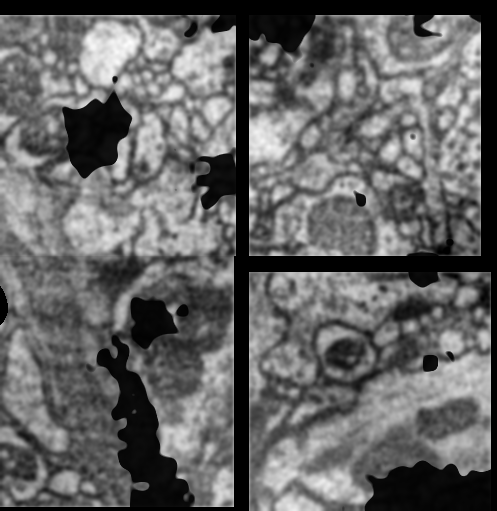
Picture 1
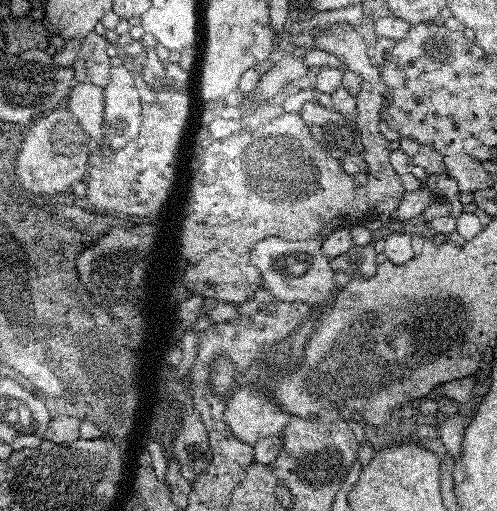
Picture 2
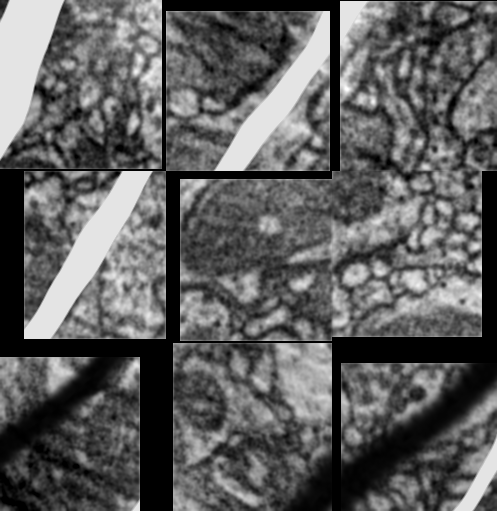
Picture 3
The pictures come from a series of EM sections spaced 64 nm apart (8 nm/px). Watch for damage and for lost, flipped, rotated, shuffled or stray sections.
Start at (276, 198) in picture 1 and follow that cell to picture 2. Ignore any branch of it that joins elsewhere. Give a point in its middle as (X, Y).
(220, 128)

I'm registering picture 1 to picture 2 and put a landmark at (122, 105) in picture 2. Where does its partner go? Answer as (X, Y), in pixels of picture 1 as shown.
(144, 152)

